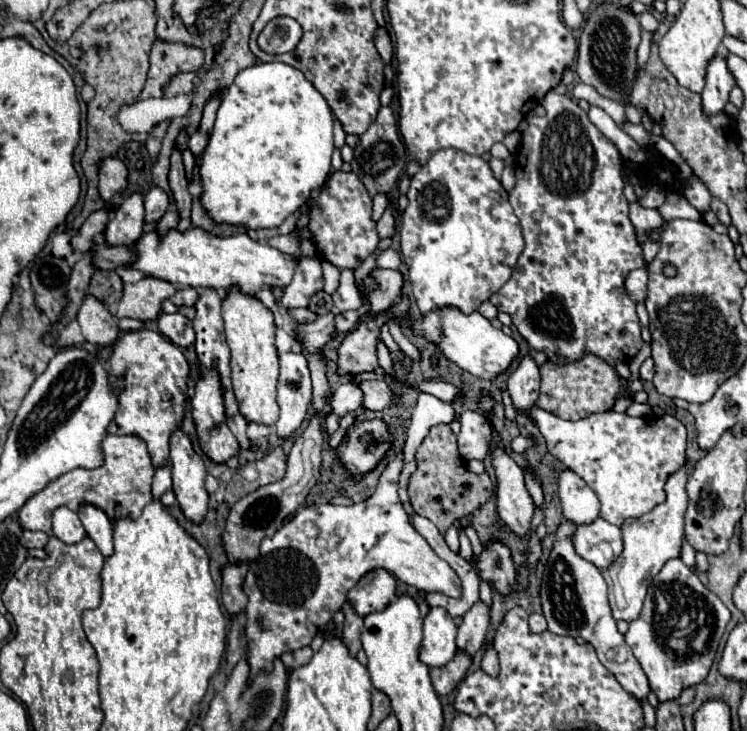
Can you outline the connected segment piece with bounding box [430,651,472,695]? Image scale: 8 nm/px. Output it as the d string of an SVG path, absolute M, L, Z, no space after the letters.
M458 651L456 657L444 665L444 667L436 667L436 669L430 669L430 679L432 679L432 685L436 689L438 695L448 695L456 689L456 685L464 679L464 675L468 673L468 667L472 665L472 659Z

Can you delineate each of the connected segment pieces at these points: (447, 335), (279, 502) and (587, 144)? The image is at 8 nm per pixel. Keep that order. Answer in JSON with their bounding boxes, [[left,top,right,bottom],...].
[[412,307,520,379],[222,417,322,563],[490,91,646,367]]

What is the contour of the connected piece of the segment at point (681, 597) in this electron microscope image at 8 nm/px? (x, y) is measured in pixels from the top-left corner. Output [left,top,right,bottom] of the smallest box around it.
[624,561,728,701]

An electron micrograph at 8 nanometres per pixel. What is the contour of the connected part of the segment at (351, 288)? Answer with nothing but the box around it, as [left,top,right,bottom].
[332,269,362,311]

